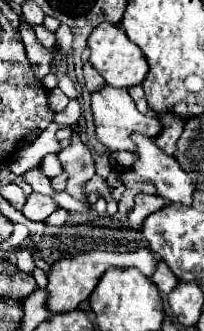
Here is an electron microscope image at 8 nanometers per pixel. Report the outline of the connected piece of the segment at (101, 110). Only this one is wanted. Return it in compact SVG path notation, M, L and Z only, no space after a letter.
M105 85L101 91L91 95L91 109L93 109L93 119L95 119L95 135L109 151L133 153L135 151L135 143L131 139L133 133L141 133L149 139L155 139L161 133L161 121L157 119L157 115L139 113L127 89L115 89L115 87Z

